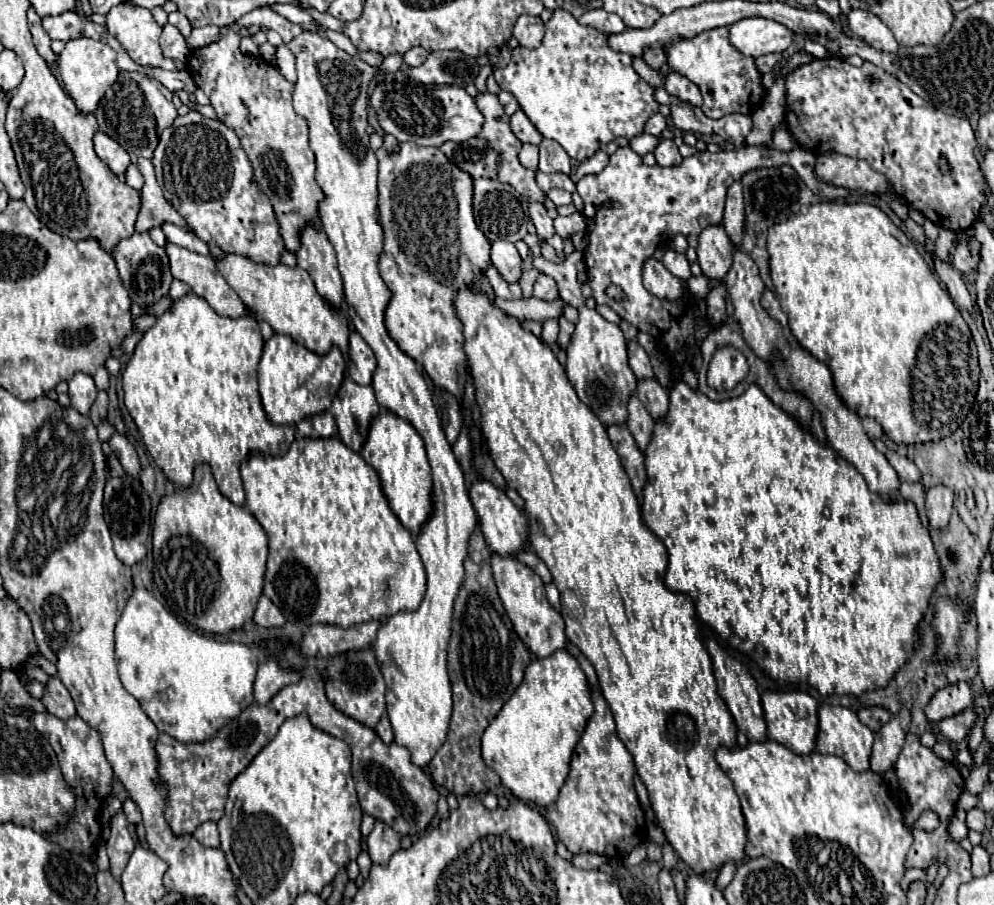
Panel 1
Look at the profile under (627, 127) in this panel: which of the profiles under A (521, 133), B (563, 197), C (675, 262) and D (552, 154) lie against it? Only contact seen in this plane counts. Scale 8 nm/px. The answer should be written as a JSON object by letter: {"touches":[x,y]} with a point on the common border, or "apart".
{"A":{"touches":[531,122]},"B":"apart","C":"apart","D":{"touches":[560,146]}}

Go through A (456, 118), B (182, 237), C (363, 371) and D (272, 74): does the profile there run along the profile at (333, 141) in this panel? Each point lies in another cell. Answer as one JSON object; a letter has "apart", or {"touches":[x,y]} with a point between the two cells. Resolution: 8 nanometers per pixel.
{"A":{"touches":[368,95]},"B":"apart","C":{"touches":[371,349]},"D":{"touches":[310,148]}}

